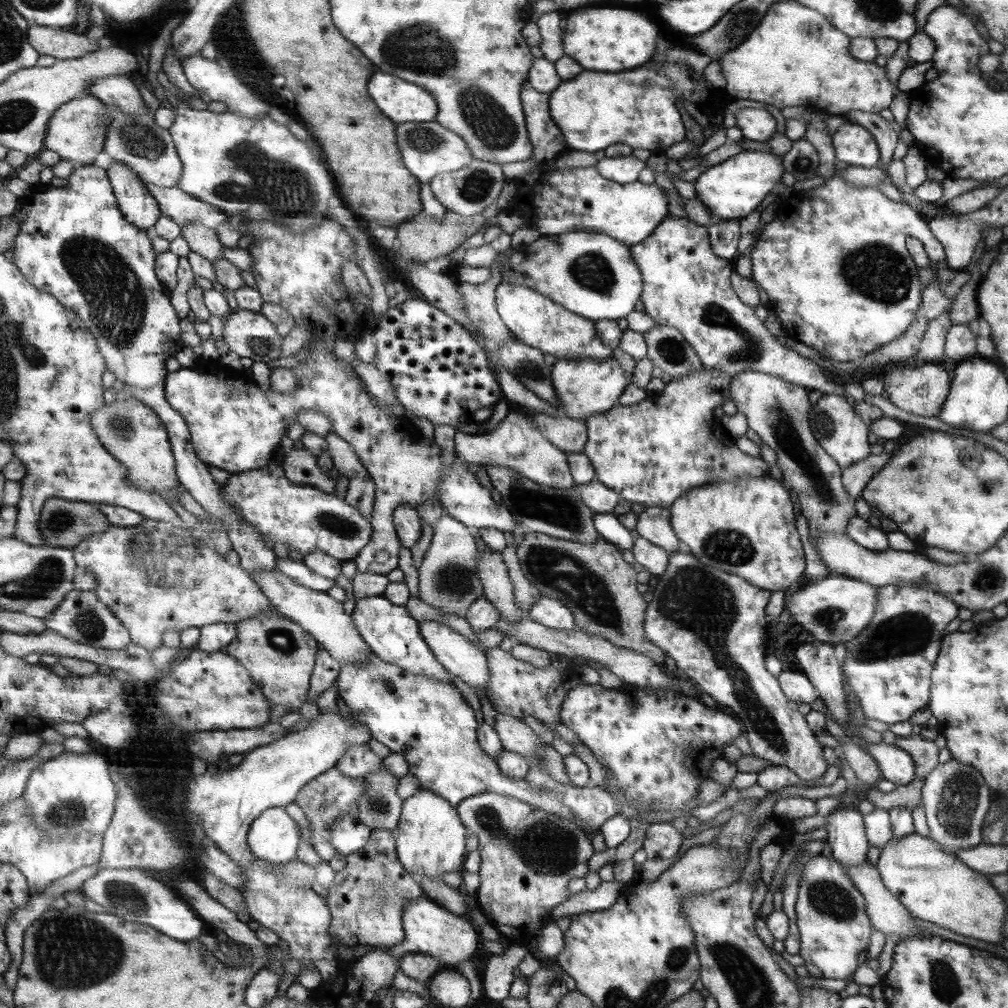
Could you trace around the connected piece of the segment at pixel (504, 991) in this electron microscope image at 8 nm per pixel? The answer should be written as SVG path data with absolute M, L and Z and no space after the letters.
M509 944L502 955L492 954L481 973L483 983L482 996L495 1001L502 1001L508 996L510 985L515 979L514 969L522 962L524 956L532 953L527 946Z

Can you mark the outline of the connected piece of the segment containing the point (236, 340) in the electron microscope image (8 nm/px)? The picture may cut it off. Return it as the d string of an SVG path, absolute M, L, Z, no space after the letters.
M230 308L223 325L223 340L229 350L240 358L266 364L269 360L280 358L282 337L278 337L274 324L261 312Z

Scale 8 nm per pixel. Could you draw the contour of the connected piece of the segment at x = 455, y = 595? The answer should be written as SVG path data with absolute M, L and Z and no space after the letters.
M445 511L433 529L432 546L418 569L418 597L442 613L464 616L470 605L484 597L485 592L476 570L480 557L476 538L468 527Z

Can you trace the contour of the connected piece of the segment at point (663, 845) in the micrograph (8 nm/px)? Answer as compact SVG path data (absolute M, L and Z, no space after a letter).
M649 823L645 828L645 837L642 843L648 860L668 860L676 856L682 844L682 835L672 823Z

